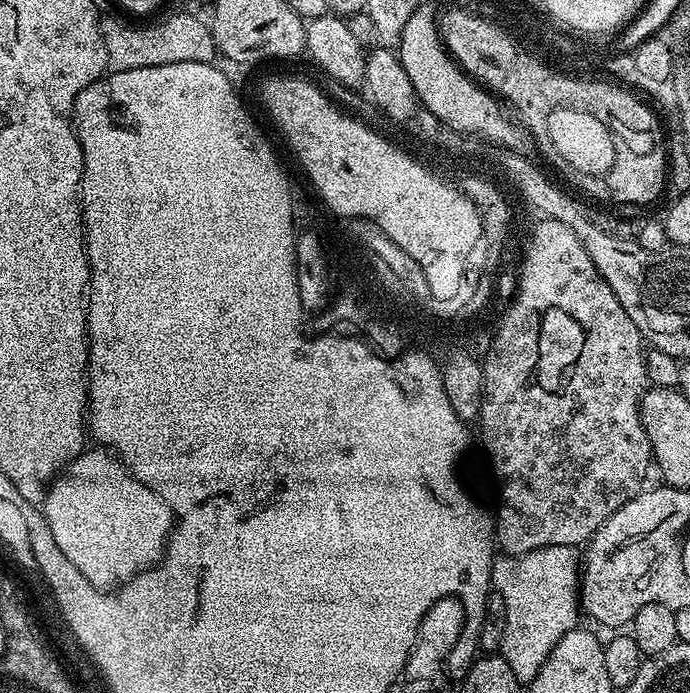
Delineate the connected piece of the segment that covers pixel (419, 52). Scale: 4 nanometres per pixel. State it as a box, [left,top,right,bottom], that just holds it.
[398,2,534,156]

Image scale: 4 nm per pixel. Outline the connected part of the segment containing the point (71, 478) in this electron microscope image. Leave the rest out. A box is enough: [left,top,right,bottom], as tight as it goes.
[42,446,174,590]

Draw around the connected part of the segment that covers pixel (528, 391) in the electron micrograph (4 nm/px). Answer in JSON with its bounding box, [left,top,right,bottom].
[478,219,653,556]

